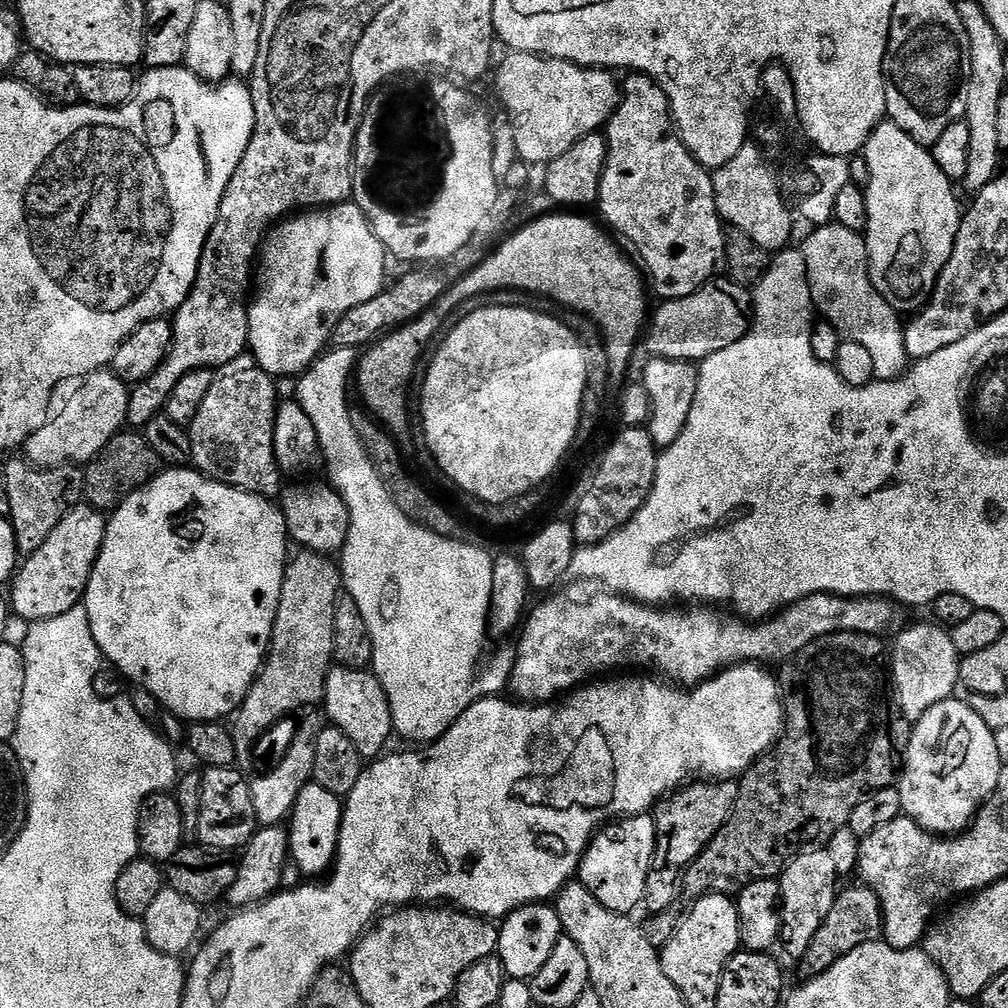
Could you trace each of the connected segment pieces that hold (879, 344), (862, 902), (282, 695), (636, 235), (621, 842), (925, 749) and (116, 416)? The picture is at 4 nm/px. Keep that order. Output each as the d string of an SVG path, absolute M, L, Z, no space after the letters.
M831 222L820 227L813 227L802 243L802 251L806 258L806 274L810 282L810 294L815 311L820 312L827 323L834 325L845 340L858 342L874 357L876 380L898 380L910 367L906 338L904 337L905 321L901 313L893 310L874 290L872 275L868 269L868 242L861 233L846 230L846 226Z
M859 886L860 888L848 888L839 893L830 906L830 914L826 914L826 922L814 934L814 942L810 950L799 961L801 977L811 978L821 976L834 962L838 962L850 950L858 950L863 944L875 944L884 935L884 911L880 905L878 894L873 888Z
M307 550L297 551L289 559L284 569L282 594L276 611L276 621L272 627L272 642L268 645L268 655L263 668L248 697L241 702L234 713L236 725L230 731L236 747L236 759L243 762L252 752L252 747L260 740L263 732L268 732L287 712L296 712L299 708L319 705L324 699L328 669L333 667L336 647L334 646L334 614L342 596L342 577L337 561L327 555Z
M625 76L628 77L623 77L622 80L621 102L606 125L608 161L600 183L598 209L604 215L603 223L621 241L629 240L632 243L633 250L640 255L639 263L643 271L650 277L651 287L653 284L660 295L659 299L666 301L686 298L686 294L694 294L708 281L717 279L719 272L716 271L719 268L721 271L726 264L726 224L720 219L720 211L716 205L712 172L703 168L680 141L672 122L670 102L662 86L652 81L651 76Z
M641 814L639 816L625 816L617 818L601 827L600 831L592 837L588 848L584 852L584 856L580 860L580 871L578 873L579 883L586 886L586 890L590 890L590 894L594 894L594 898L598 898L598 902L602 902L602 906L606 906L606 910L614 910L625 914L635 913L635 908L638 909L644 903L644 891L646 890L646 878L650 874L650 866L654 862L654 850L656 849L656 822L651 815Z
M955 698L938 702L938 706L930 706L930 710L926 710L926 714L922 714L920 720L915 721L912 737L908 740L908 757L902 760L902 771L898 776L898 787L902 794L902 806L904 807L903 815L909 816L914 822L918 822L918 826L922 826L928 832L937 834L960 834L968 827L976 818L984 801L991 797L998 786L998 778L1002 767L1002 759L999 756L998 747L995 746L995 731L986 726L986 722L982 722L982 718L978 718L978 714L970 706L966 706L961 700Z
M92 372L83 377L80 386L73 394L72 400L65 402L64 409L57 416L55 413L49 423L44 424L31 438L24 441L23 455L37 467L56 468L59 464L87 465L88 461L93 460L112 441L113 436L125 427L130 388L117 378L115 372Z

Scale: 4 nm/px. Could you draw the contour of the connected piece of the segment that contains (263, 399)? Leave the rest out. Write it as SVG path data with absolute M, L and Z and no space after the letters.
M251 354L234 358L234 362L226 362L215 369L214 386L210 386L210 394L206 394L198 414L194 414L192 423L187 425L192 447L192 464L195 471L201 472L210 480L217 480L231 488L241 488L255 496L276 498L281 495L282 473L274 454L274 422L276 421L277 381L256 361Z

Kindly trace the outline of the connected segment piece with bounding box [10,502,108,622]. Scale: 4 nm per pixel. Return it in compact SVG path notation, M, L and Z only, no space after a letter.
M81 502L71 508L66 518L62 518L62 522L54 526L54 534L50 534L50 538L46 538L46 542L42 542L42 546L38 546L38 550L34 550L34 554L19 565L16 575L12 577L10 581L11 611L15 615L17 612L22 619L28 620L27 622L35 622L46 618L58 618L58 614L66 614L66 610L77 607L83 601L84 591L88 589L88 579L94 570L98 554L102 550L102 542L107 529L108 521L101 509L94 508L87 502Z

